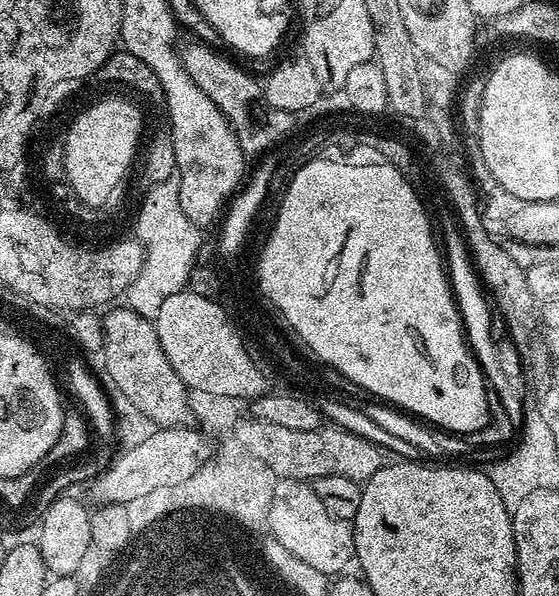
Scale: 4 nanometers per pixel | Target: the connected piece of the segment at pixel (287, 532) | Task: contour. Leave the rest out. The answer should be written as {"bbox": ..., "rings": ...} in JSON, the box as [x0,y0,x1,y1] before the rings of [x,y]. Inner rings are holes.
{"bbox":[271,478,356,578],"rings":[[[284,478],[281,490],[279,486],[275,488],[271,506],[271,524],[283,547],[294,556],[300,557],[308,567],[319,572],[322,577],[331,578],[340,575],[347,561],[356,557],[352,525],[331,516],[312,485],[304,479]]]}

